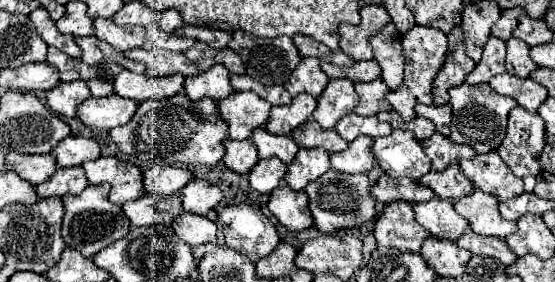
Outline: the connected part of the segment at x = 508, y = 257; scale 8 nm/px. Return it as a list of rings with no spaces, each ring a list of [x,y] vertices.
[[[466,230],[462,238],[458,238],[456,244],[478,256],[492,256],[500,260],[504,266],[510,266],[516,260],[516,254],[508,248],[504,238],[484,238],[484,236],[476,236],[470,230]]]

